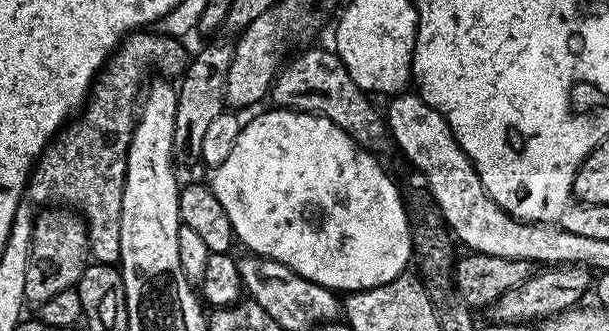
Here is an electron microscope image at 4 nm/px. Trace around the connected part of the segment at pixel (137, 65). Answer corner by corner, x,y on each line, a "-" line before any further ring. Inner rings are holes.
154,31
126,34
95,77
80,112
59,129
58,136
46,146
30,172
25,196
35,206
42,205
38,207
69,207
77,211
86,223
89,256
97,264
114,265
120,255
126,156
132,143
146,72
150,65
158,64
166,73
185,73
188,52
182,44
179,38
161,36

